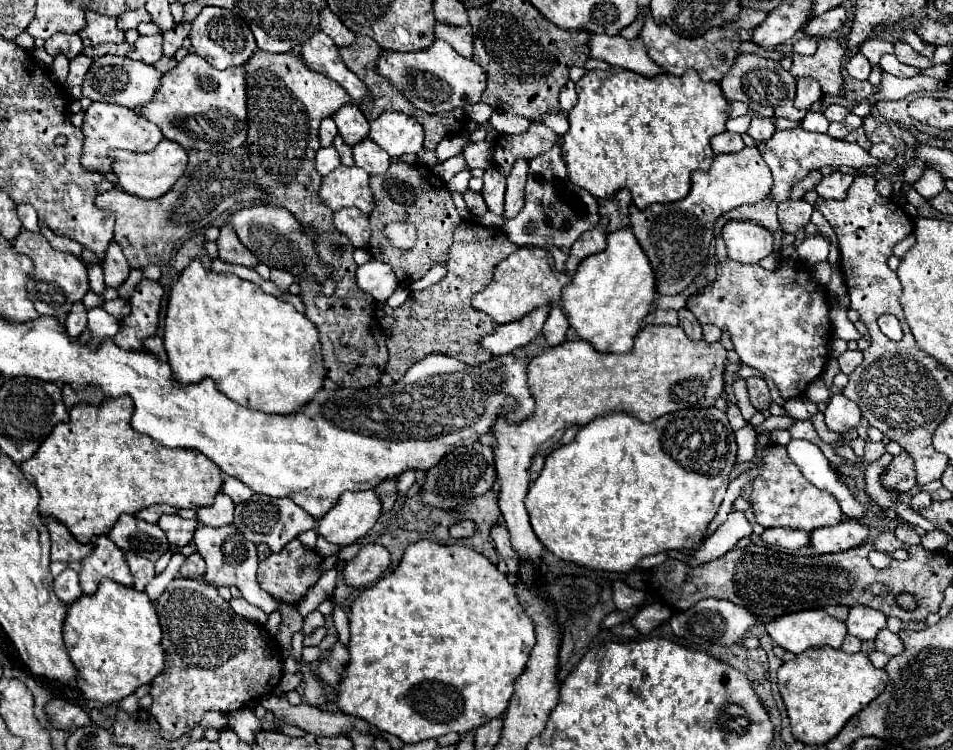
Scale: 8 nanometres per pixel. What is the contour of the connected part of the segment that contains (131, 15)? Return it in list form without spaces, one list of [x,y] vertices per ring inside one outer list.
[[[137,8],[137,10],[127,10],[123,14],[119,14],[117,18],[117,26],[121,30],[129,30],[129,28],[137,28],[141,22],[151,22],[151,16],[145,8]]]

